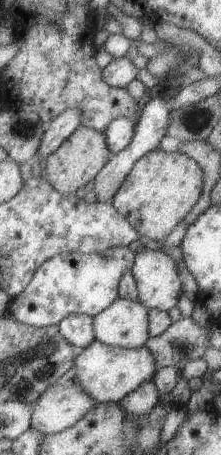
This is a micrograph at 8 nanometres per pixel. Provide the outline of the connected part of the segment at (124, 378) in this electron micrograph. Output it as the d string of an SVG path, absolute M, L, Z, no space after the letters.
M94 340L73 363L75 381L95 403L118 403L126 394L133 392L140 384L153 381L158 369L152 354L144 347L126 349L112 347Z

